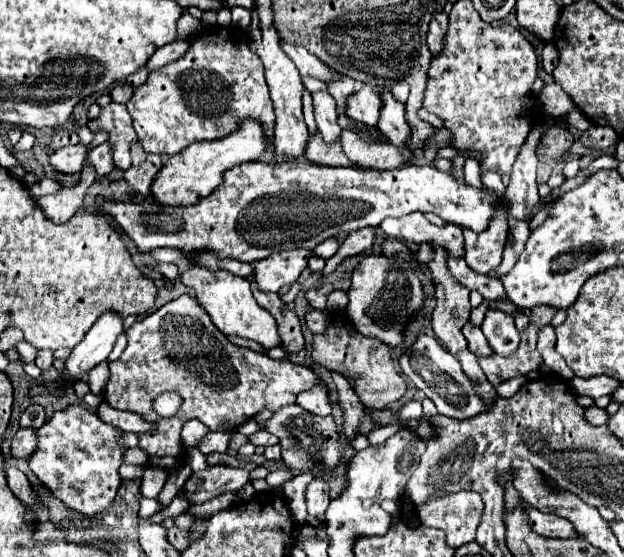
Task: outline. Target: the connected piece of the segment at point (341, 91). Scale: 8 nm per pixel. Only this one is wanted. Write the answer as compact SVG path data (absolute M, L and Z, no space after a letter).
M341 75L339 79L335 79L333 83L327 83L327 91L331 93L331 97L337 101L337 113L345 115L343 111L343 103L347 101L347 95L351 95L355 91L355 81L347 79L345 75Z

